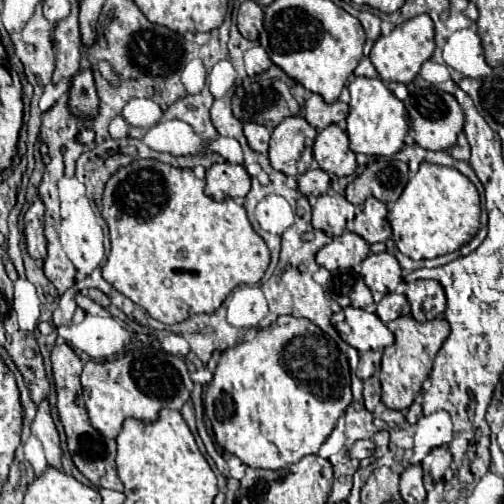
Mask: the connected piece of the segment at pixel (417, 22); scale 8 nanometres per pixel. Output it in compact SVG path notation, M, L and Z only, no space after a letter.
M418 15L398 25L390 35L378 37L370 51L370 61L374 63L382 81L410 83L418 75L422 63L432 57L432 53L434 53L434 23L428 15Z

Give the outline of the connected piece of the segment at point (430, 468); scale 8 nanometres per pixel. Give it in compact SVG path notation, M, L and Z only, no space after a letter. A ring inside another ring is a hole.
M436 447L434 451L430 451L424 461L422 461L422 467L424 467L424 481L428 483L434 483L438 479L444 477L448 465L452 461L452 455L446 447Z

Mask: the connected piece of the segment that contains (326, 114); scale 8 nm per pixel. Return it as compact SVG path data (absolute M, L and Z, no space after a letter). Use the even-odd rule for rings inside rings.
M316 93L308 95L306 105L304 105L304 117L316 131L322 131L332 123L340 123L340 119L344 121L346 115L348 115L348 105L346 103L336 101L332 105L328 105Z

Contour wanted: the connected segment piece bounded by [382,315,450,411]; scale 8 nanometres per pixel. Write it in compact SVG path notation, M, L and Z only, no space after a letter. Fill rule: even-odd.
M406 315L406 317L398 317L396 321L390 321L386 327L396 337L394 345L390 347L390 353L394 355L394 359L398 359L398 361L394 361L394 367L398 367L400 377L398 379L396 377L394 379L384 379L384 381L390 381L390 383L382 383L382 403L388 409L394 409L394 411L406 411L412 405L412 401L416 399L416 395L422 391L422 383L430 375L432 361L434 361L438 349L442 347L444 339L450 333L450 325L444 319L436 319L430 325L420 325L410 315ZM420 327L426 327L426 329L422 331ZM396 381L400 385L398 393L396 393Z

